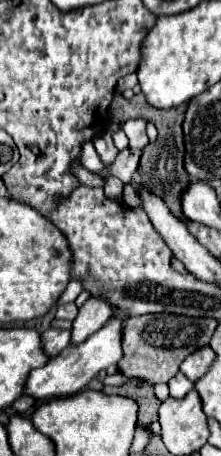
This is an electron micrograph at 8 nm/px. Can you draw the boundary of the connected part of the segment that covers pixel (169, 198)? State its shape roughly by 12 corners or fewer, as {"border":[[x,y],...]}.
{"border":[[120,92],[110,108],[130,108],[158,128],[142,150],[140,180],[184,218],[184,170],[182,120],[186,104],[150,106],[144,96]]}

